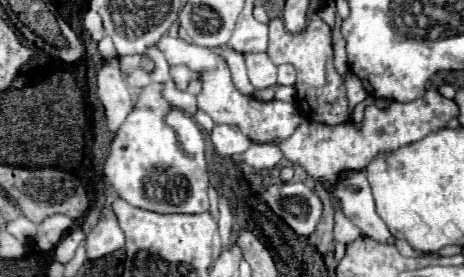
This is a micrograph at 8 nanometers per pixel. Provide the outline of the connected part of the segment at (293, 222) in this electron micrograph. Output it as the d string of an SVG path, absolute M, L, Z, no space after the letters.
M304 183L268 185L258 195L298 235L308 237L314 231L316 223L320 221L322 203L320 203L318 195L312 189L308 189Z

